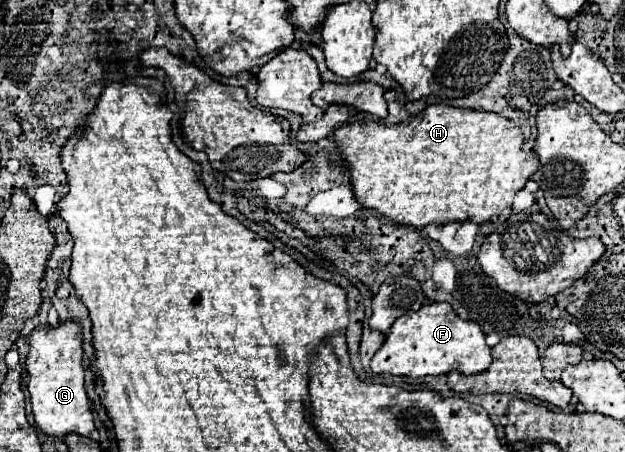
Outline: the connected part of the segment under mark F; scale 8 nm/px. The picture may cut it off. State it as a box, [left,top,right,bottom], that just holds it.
[371,302,491,378]

